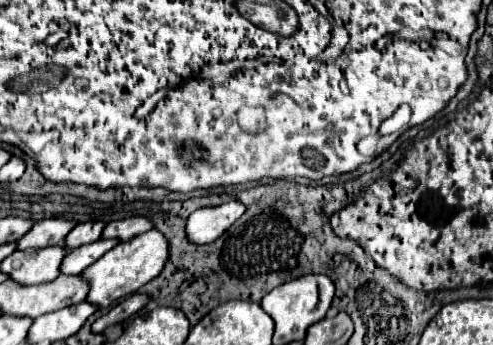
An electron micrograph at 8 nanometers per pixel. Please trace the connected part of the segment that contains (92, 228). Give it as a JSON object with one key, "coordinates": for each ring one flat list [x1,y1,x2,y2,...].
{"coordinates":[[81,223,81,225,75,225,65,237,67,251,97,241,99,239,99,231,103,231,103,227,105,227,105,223]]}

